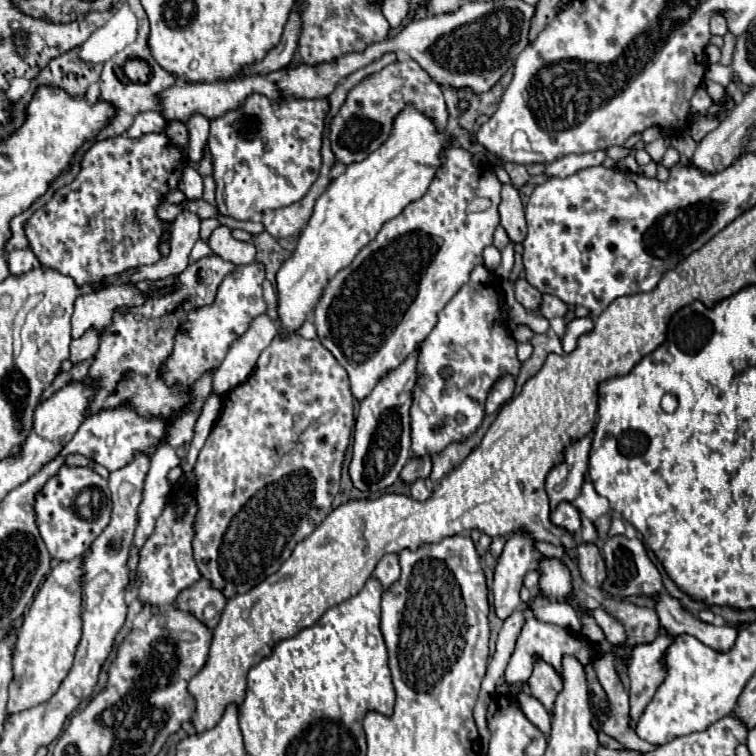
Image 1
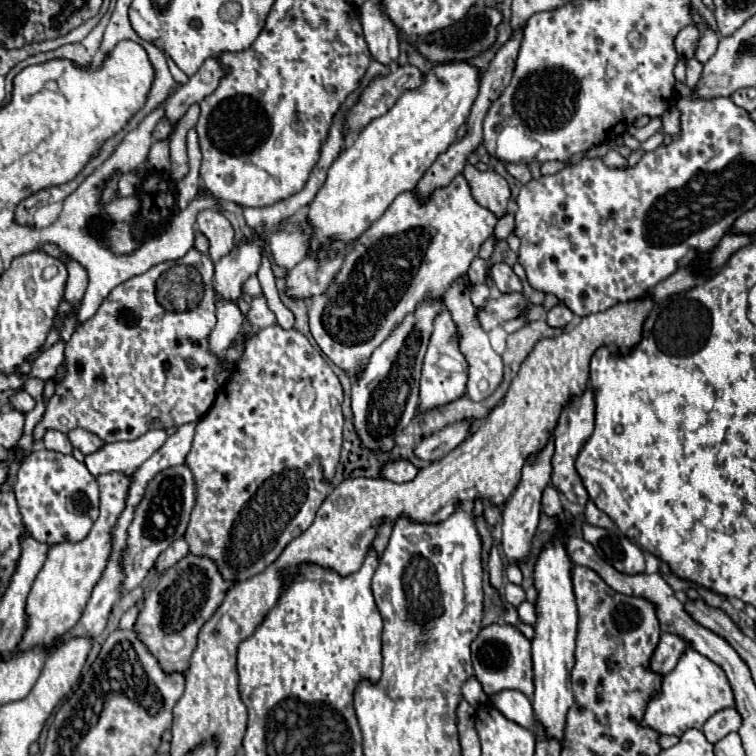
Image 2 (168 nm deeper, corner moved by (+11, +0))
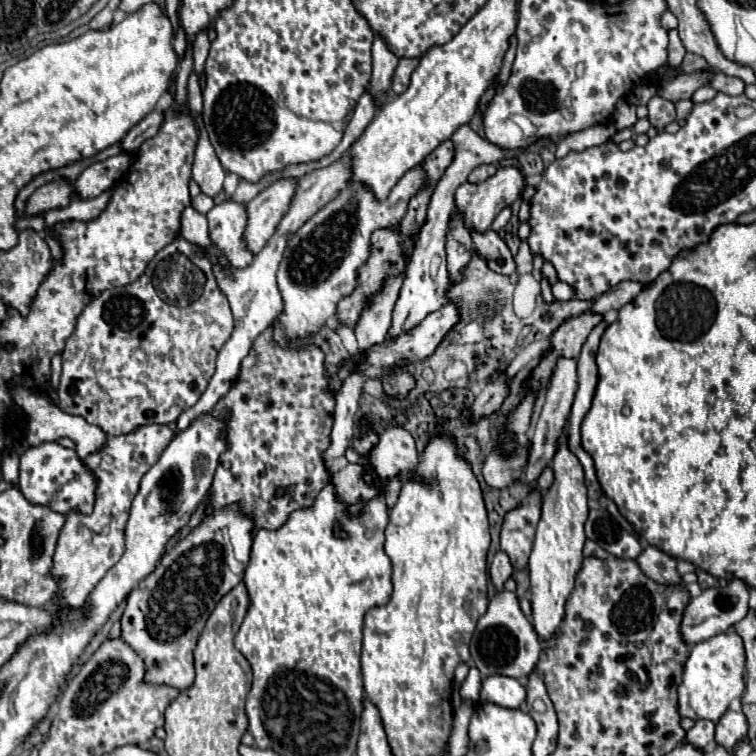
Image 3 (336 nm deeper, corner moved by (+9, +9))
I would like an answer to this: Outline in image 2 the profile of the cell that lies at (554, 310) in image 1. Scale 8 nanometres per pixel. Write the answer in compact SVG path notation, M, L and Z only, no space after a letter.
M502 293L496 299L494 297L486 299L484 307L476 309L476 319L480 327L484 327L484 331L490 331L502 325L504 321L518 317L524 307L526 307L526 299L522 293L508 293L508 295Z

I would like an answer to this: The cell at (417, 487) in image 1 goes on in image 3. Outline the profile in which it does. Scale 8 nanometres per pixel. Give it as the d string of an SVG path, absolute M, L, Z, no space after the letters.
M388 428L380 434L378 444L368 454L358 454L354 448L346 450L348 462L372 466L380 478L410 472L418 466L418 452L414 438L404 428Z

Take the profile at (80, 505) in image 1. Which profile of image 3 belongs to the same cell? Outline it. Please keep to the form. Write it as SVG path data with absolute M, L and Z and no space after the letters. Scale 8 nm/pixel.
M42 442L38 446L28 448L20 456L20 480L18 488L24 498L34 506L46 506L58 514L80 512L88 516L94 510L98 478L94 472L78 458L76 450L64 448L58 442Z

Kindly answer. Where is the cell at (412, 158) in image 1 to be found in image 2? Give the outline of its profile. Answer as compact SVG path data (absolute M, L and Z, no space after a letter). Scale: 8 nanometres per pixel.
M440 63L424 75L424 81L418 89L408 89L396 101L396 105L382 117L372 119L354 141L352 147L342 151L338 159L328 169L328 177L324 187L316 193L314 201L308 209L308 221L314 227L314 237L310 239L310 251L314 253L326 239L332 239L332 253L340 251L348 241L358 239L374 221L378 221L388 205L404 191L412 191L416 183L422 179L424 171L436 161L440 153L444 153L454 141L458 127L466 121L470 107L478 95L480 71L472 63Z

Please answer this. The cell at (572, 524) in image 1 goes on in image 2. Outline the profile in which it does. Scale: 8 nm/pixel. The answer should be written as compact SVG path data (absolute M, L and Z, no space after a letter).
M548 485L548 487L544 489L544 493L542 493L542 511L544 511L546 515L560 515L560 513L562 513L560 495L558 495L558 491L556 491L552 485Z

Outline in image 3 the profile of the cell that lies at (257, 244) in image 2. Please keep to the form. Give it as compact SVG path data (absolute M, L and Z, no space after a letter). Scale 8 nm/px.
M280 180L260 192L248 206L246 206L246 230L244 242L252 254L258 254L266 242L276 232L276 226L282 214L290 206L290 198L294 196L296 182L294 180Z

